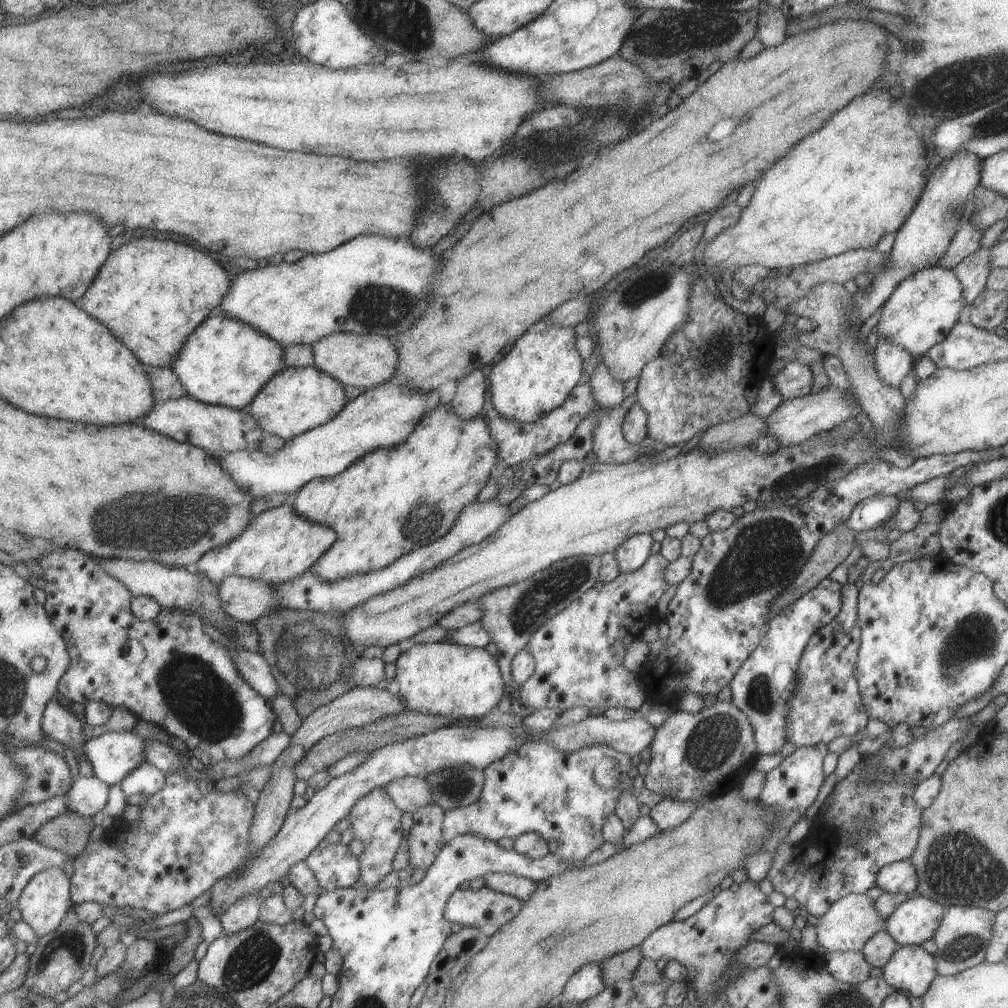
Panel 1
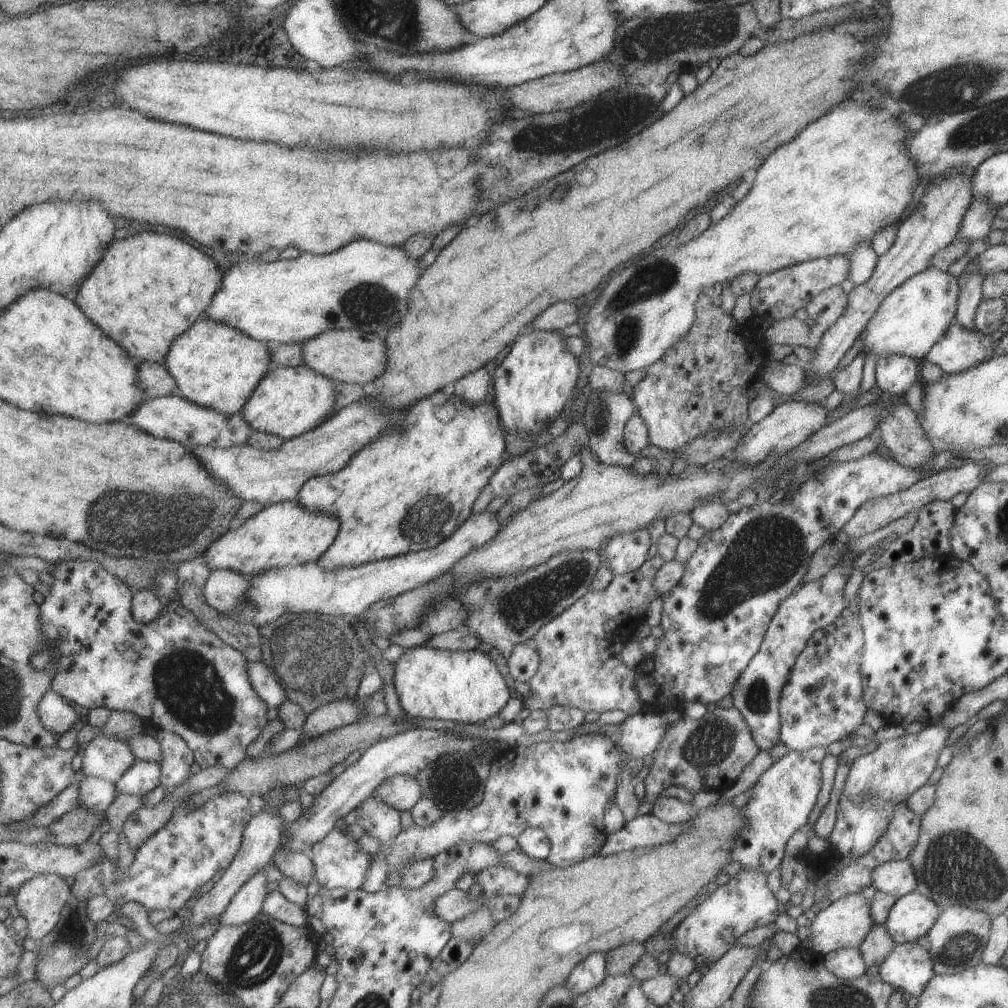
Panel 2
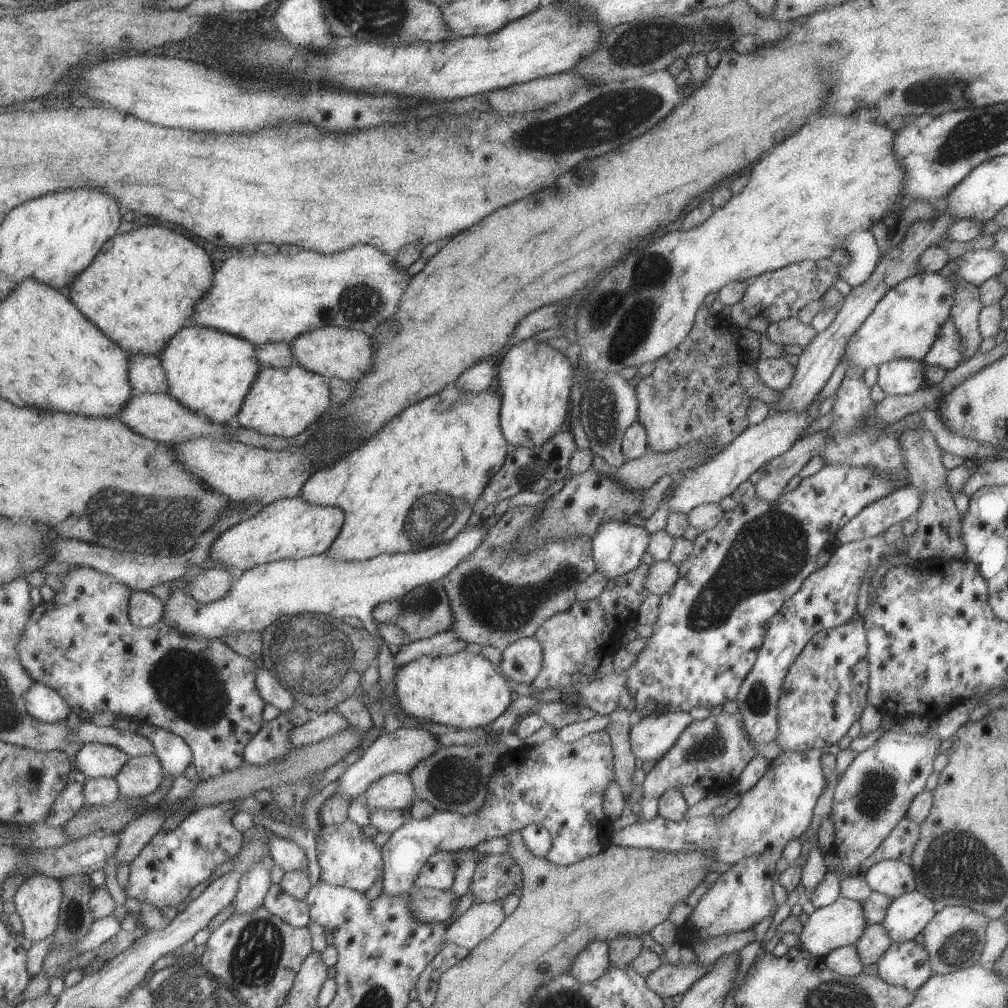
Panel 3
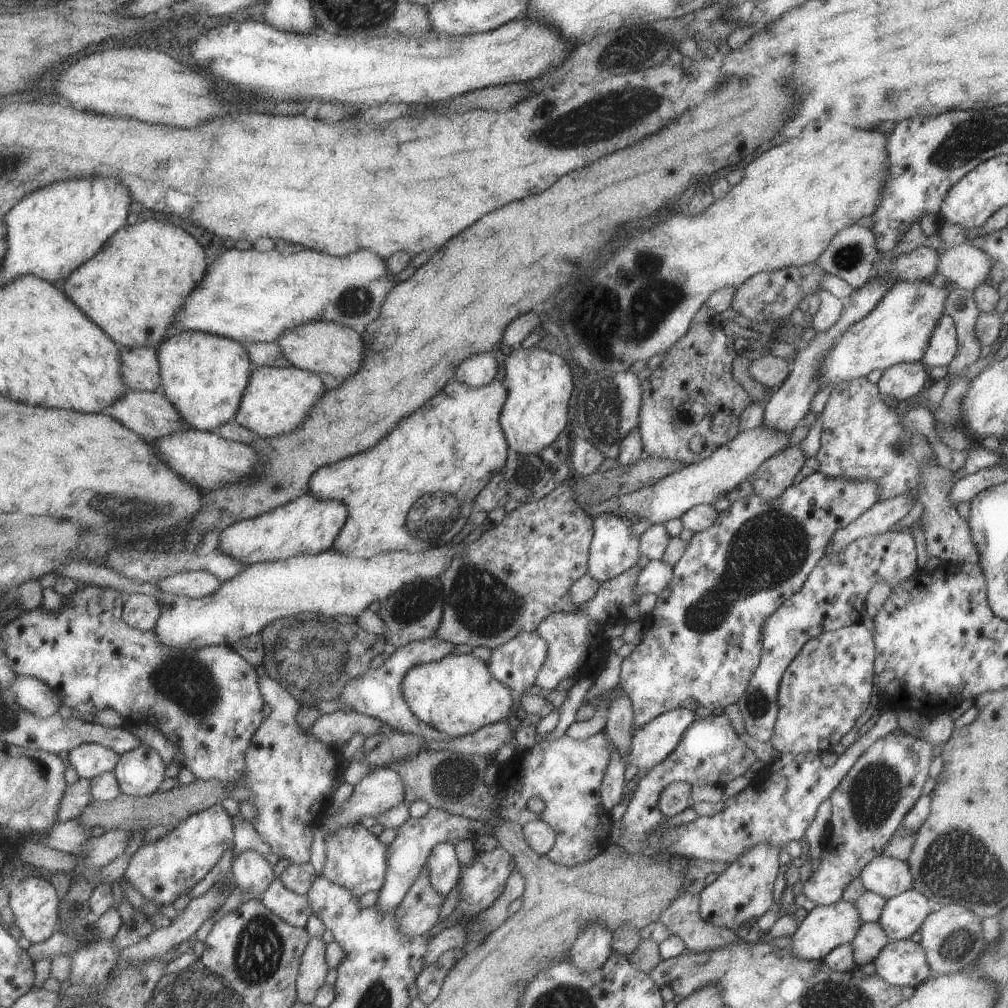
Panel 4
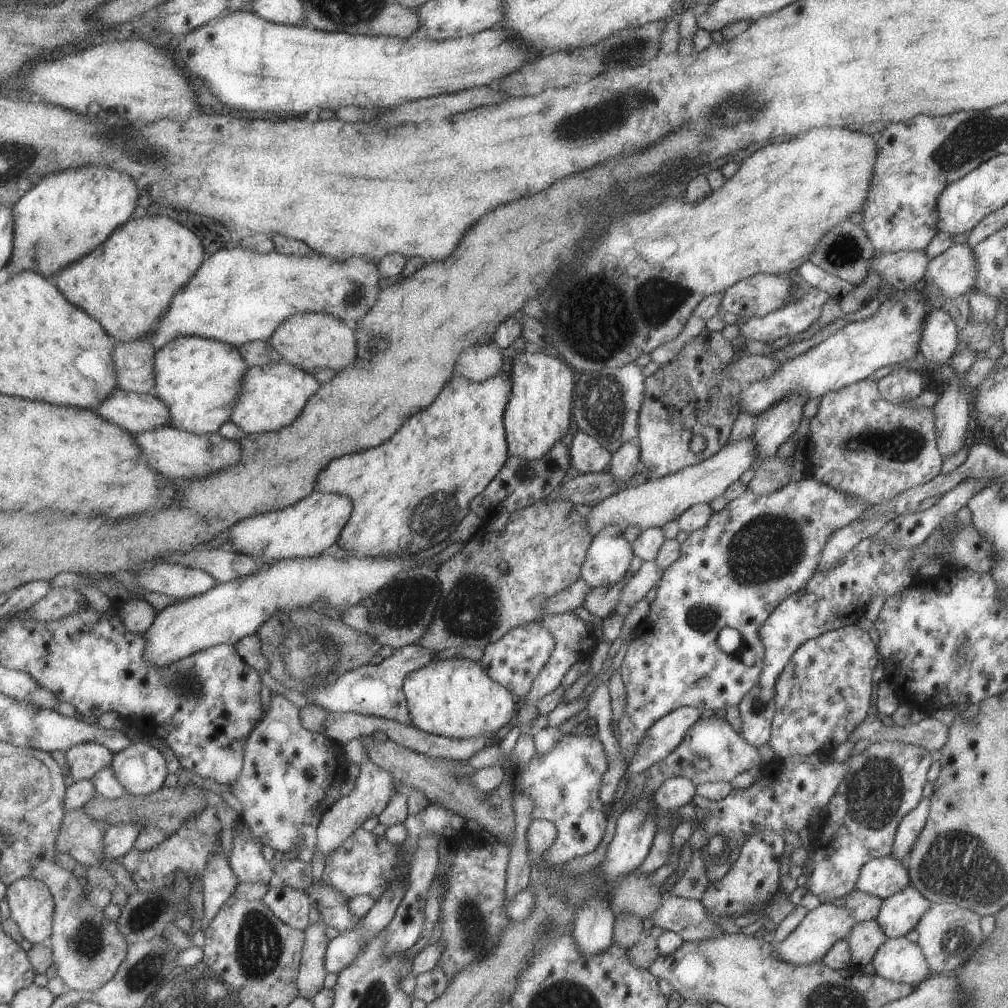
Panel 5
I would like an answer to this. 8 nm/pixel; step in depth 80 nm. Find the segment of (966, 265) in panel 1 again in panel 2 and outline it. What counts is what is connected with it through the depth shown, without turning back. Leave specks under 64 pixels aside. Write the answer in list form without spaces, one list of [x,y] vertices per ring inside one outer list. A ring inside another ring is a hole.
[[[973,259],[957,276],[958,297],[954,322],[968,329],[975,329],[973,315],[976,304],[982,299],[982,280],[984,276],[978,271]]]

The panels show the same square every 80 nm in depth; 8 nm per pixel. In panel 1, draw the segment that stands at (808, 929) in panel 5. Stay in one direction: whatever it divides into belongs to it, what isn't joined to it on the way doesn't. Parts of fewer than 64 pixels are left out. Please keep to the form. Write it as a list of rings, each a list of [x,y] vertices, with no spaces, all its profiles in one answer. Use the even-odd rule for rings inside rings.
[[[848,894],[834,902],[825,914],[818,918],[816,941],[820,953],[826,951],[860,951],[870,936],[885,931],[885,919],[877,912],[874,901],[864,894]]]

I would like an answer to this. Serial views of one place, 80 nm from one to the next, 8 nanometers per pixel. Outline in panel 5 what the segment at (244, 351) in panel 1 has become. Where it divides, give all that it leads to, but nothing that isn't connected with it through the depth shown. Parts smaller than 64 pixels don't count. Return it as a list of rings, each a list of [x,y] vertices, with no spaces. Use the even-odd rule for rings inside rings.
[[[186,335],[183,337],[176,338],[171,342],[168,342],[155,356],[155,376],[156,376],[156,384],[155,384],[155,394],[158,397],[161,397],[170,408],[172,412],[172,424],[171,426],[177,427],[178,429],[183,429],[189,432],[194,433],[219,433],[220,428],[229,421],[232,420],[232,414],[234,408],[236,407],[236,402],[240,399],[241,391],[244,390],[244,378],[248,370],[251,368],[249,363],[245,360],[245,357],[241,354],[241,351],[238,347],[229,344],[228,342],[223,342],[220,340]]]

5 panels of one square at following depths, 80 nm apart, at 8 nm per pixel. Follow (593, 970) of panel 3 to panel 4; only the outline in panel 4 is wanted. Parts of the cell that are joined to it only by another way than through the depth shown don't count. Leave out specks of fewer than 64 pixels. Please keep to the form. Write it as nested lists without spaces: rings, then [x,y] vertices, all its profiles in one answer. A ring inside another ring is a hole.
[[[598,921],[588,925],[568,950],[570,961],[578,971],[584,973],[601,968],[612,952],[611,939],[612,933]]]

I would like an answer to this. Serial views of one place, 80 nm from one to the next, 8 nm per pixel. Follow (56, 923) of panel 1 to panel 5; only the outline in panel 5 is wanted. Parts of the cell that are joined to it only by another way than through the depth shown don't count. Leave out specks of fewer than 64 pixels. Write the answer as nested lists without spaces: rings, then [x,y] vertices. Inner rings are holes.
[[[20,878],[7,886],[12,918],[33,945],[48,943],[56,919],[56,898],[45,881]]]

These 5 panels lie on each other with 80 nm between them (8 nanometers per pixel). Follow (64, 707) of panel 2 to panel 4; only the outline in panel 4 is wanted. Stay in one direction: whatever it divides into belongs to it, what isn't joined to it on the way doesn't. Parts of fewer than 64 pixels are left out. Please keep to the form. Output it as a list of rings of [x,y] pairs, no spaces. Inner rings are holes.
[[[17,675],[13,678],[10,689],[15,693],[23,710],[28,710],[42,719],[57,714],[63,705],[61,697],[53,687],[35,677]]]

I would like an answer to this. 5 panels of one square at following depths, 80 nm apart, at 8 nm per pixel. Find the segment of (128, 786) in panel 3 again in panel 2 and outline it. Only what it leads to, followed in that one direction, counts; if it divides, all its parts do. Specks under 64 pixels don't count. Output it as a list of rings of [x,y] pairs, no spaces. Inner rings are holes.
[[[137,760],[116,782],[119,792],[144,796],[162,784],[162,766],[153,761]]]

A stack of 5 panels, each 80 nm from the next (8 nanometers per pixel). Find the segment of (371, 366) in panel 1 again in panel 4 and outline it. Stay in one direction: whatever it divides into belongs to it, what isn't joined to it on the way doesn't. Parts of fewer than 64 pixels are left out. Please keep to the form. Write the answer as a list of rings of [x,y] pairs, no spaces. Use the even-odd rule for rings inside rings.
[[[309,321],[297,328],[286,330],[277,342],[281,345],[291,364],[314,373],[329,373],[337,376],[339,380],[357,374],[365,362],[363,335],[353,328],[335,321]]]

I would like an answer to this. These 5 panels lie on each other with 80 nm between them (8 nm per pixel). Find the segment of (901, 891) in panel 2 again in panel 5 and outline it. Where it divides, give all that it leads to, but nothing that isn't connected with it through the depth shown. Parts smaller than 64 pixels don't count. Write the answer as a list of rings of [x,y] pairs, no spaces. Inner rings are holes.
[[[889,854],[868,860],[863,864],[854,888],[884,899],[903,890],[909,884],[905,865]]]

